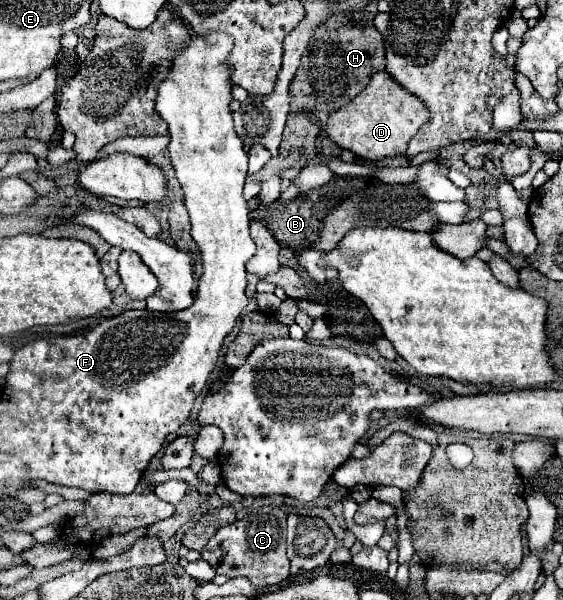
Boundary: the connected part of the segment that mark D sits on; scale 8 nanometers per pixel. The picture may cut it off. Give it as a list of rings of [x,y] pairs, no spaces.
[[[386,70],[376,72],[368,86],[346,106],[330,114],[328,138],[344,150],[354,152],[362,160],[382,160],[404,156],[410,138],[430,118],[430,112],[418,96],[402,88]]]

